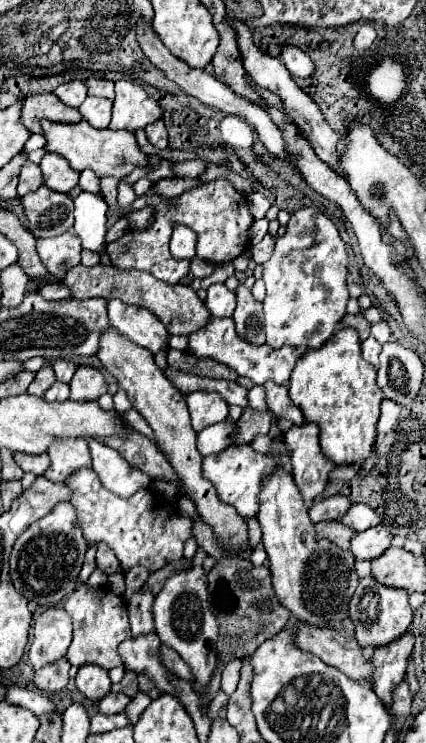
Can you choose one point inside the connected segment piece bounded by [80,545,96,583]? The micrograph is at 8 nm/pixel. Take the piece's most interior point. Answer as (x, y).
(89, 565)

